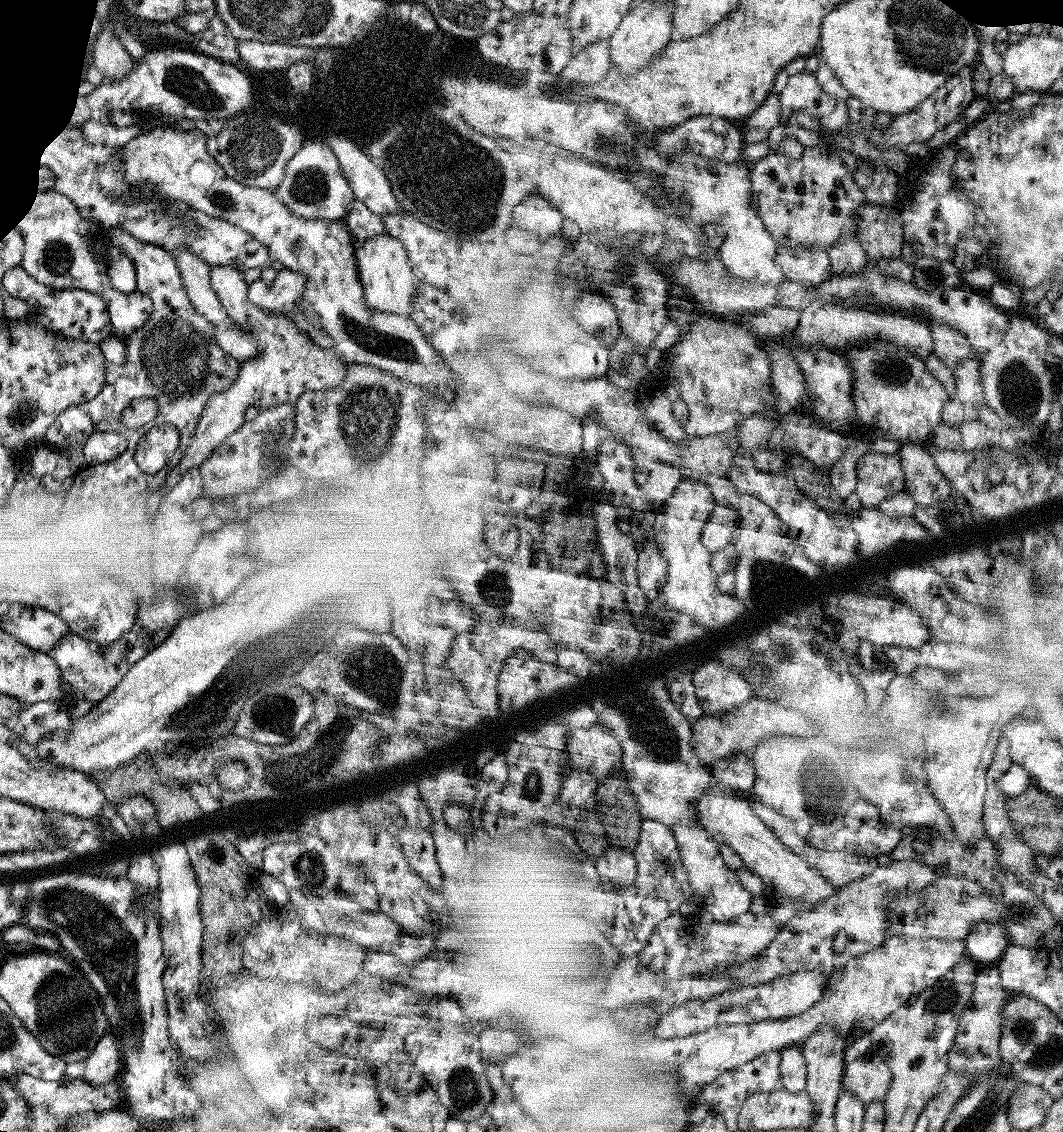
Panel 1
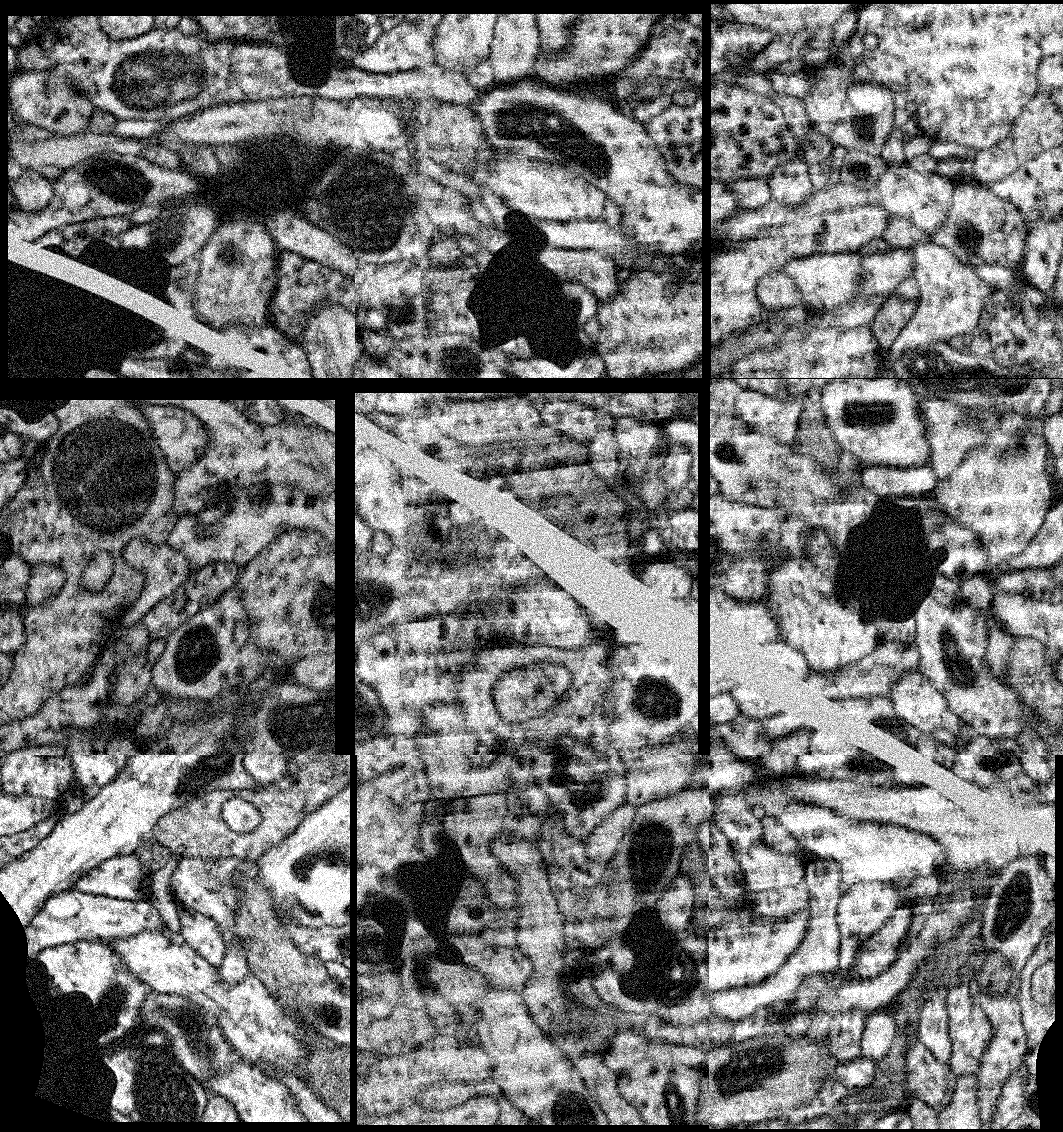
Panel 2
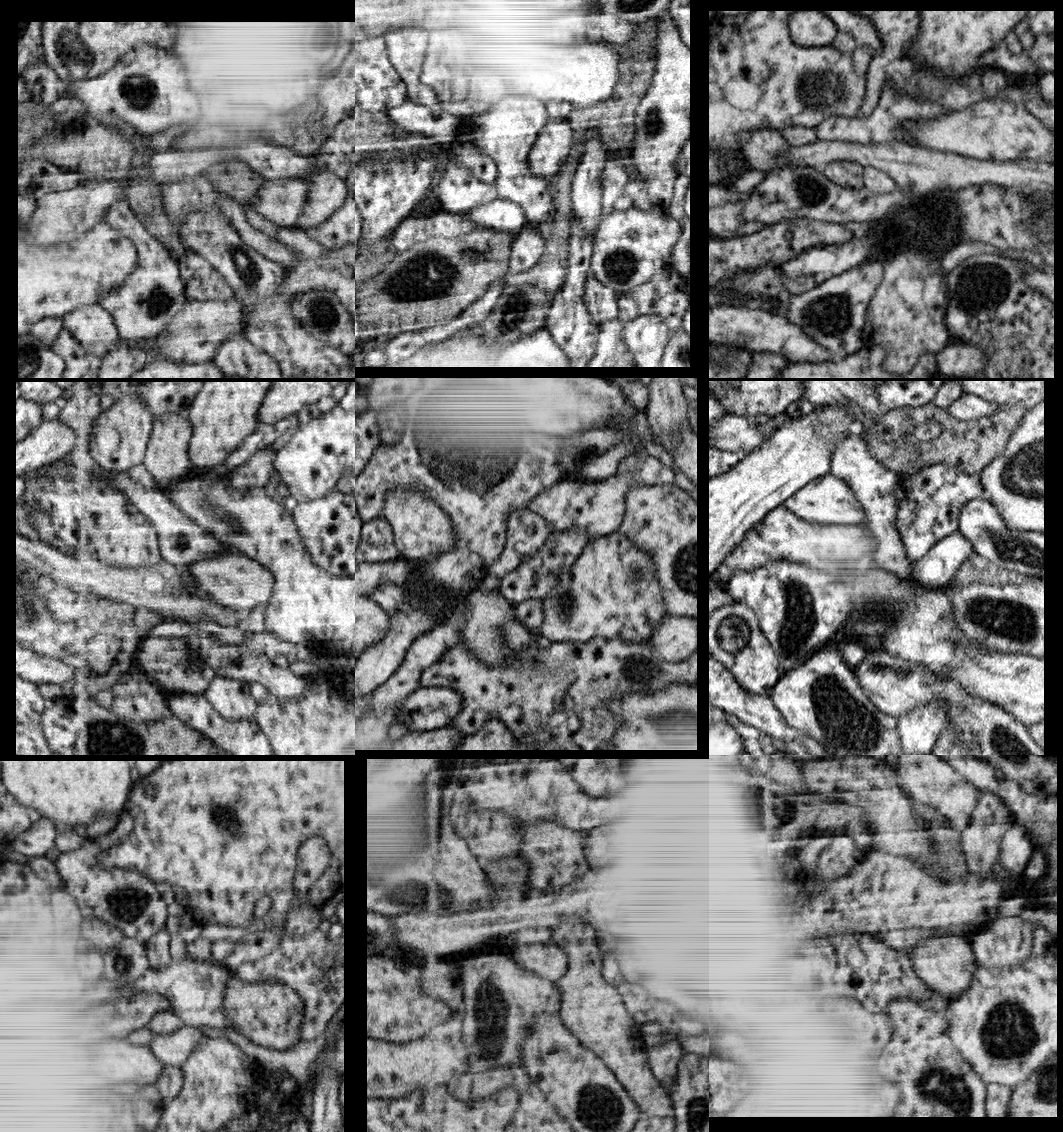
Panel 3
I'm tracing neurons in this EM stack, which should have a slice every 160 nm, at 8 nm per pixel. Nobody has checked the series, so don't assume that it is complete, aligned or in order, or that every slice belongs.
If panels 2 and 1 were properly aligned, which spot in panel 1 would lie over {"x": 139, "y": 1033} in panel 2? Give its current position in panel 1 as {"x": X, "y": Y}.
{"x": 43, "y": 922}

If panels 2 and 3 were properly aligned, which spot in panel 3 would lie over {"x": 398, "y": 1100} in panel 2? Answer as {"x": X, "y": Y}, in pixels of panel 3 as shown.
{"x": 422, "y": 1087}

